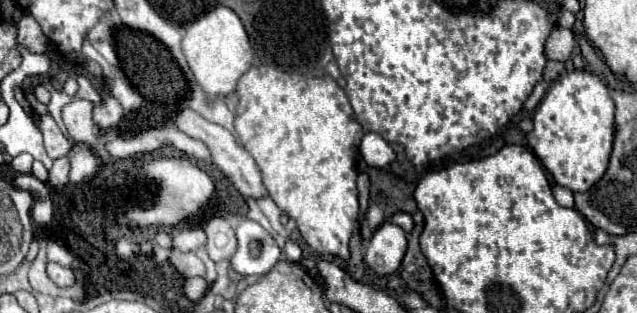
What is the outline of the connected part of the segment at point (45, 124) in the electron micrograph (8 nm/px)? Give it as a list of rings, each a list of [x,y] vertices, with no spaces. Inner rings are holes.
[[[39,116],[39,130],[41,130],[43,138],[45,138],[45,150],[47,150],[47,156],[51,160],[57,160],[57,158],[67,156],[71,152],[69,140],[61,134],[61,130],[57,128],[53,118]]]

